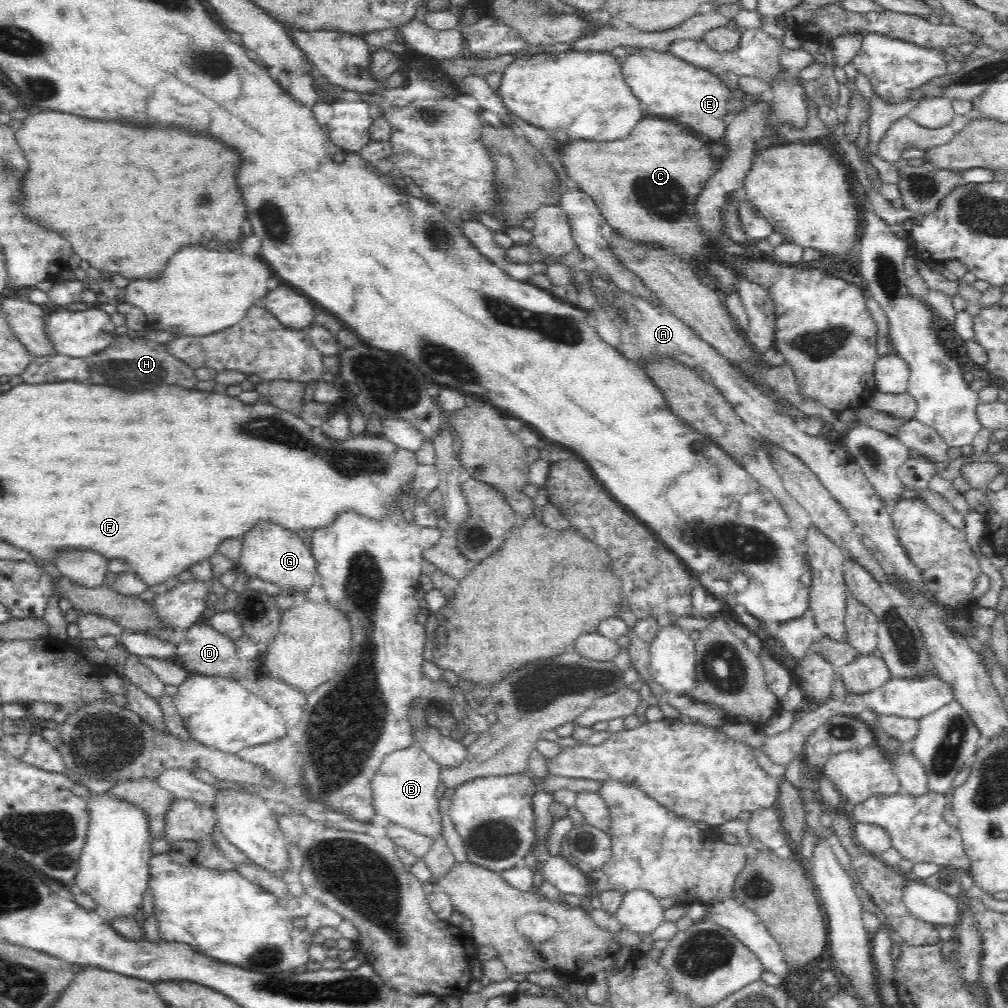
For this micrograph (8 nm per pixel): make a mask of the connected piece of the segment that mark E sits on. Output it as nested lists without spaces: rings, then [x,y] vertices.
[[[638,49],[635,53],[622,57],[621,71],[628,88],[638,97],[645,114],[665,116],[667,120],[681,122],[692,130],[722,142],[728,122],[737,112],[757,103],[741,91],[727,87],[727,81],[702,70],[668,52],[654,49]]]

